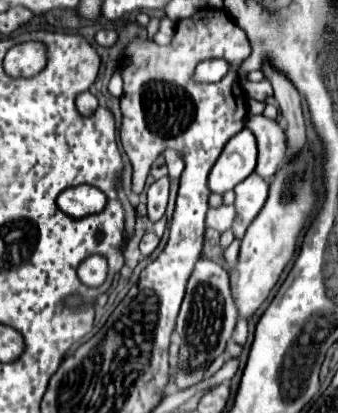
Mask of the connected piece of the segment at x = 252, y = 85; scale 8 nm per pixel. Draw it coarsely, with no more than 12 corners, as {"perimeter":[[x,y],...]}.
{"perimeter":[[267,78],[261,82],[243,82],[243,88],[251,98],[265,102],[273,96]]}

